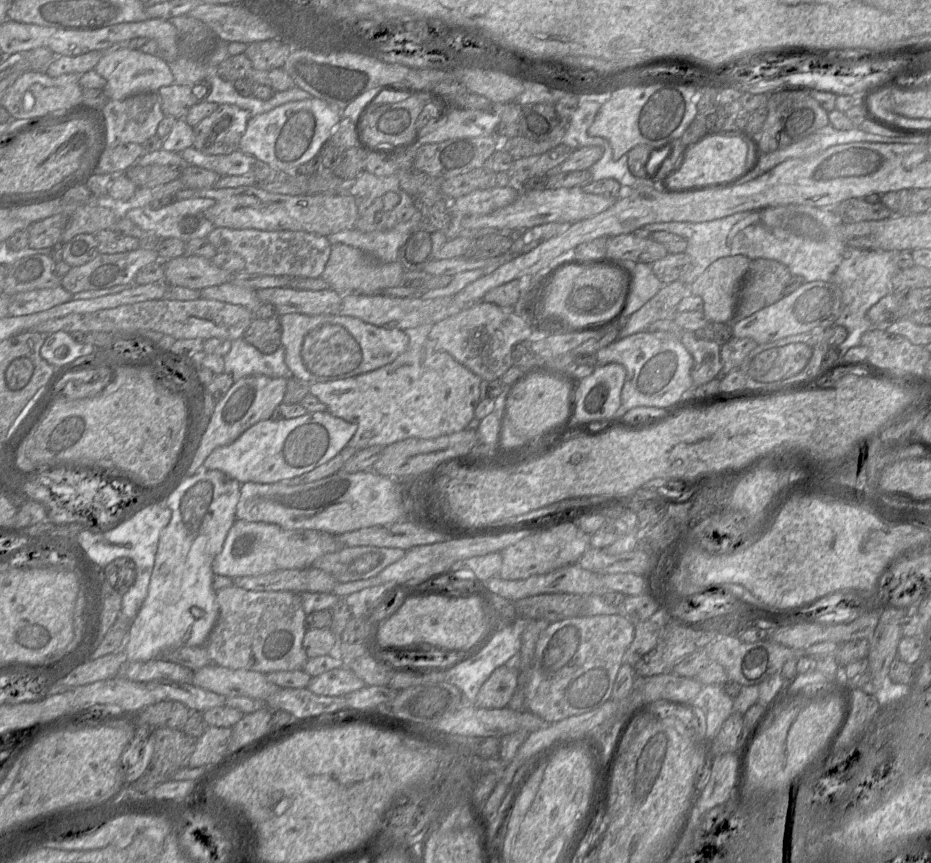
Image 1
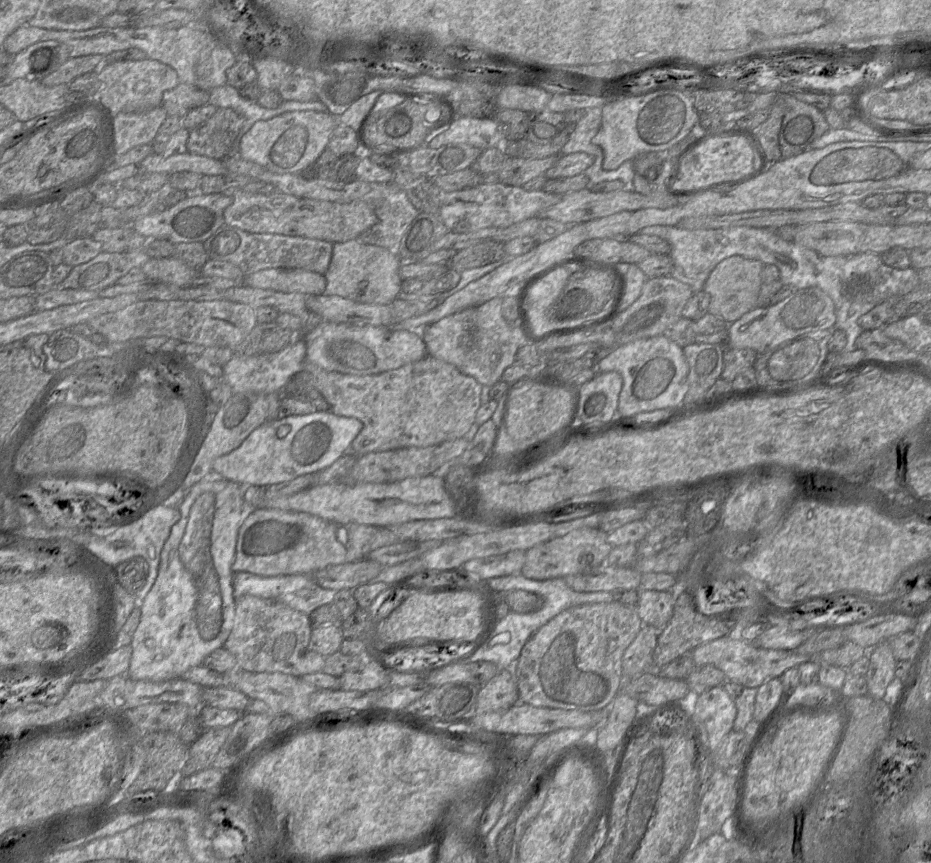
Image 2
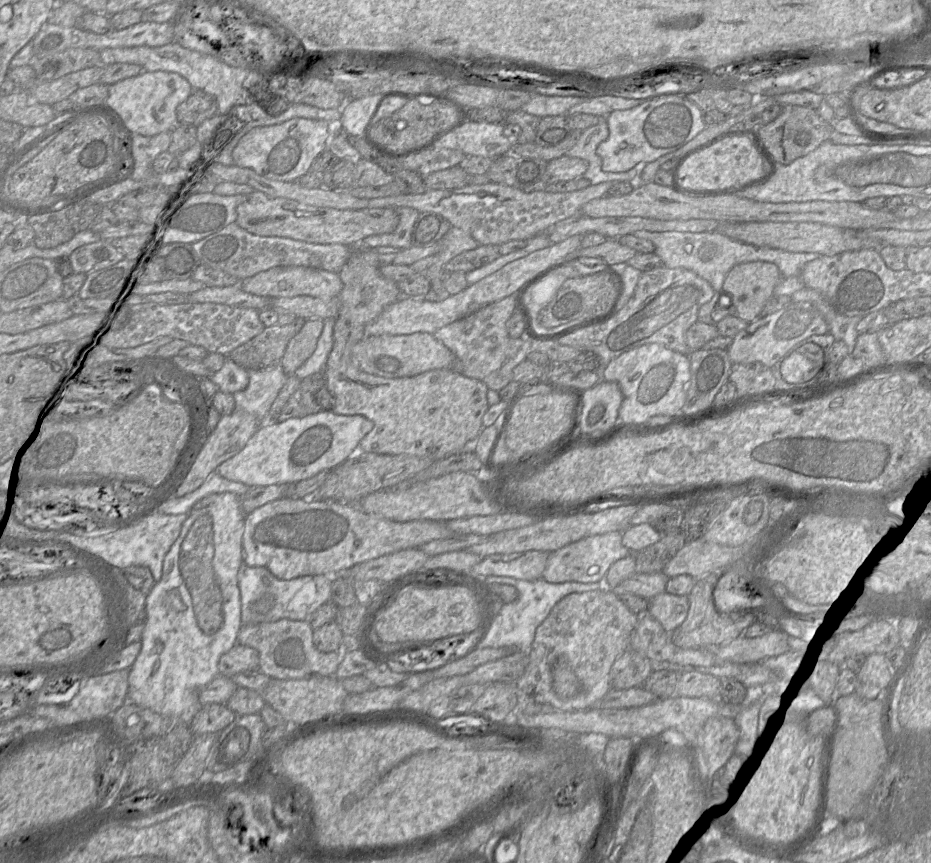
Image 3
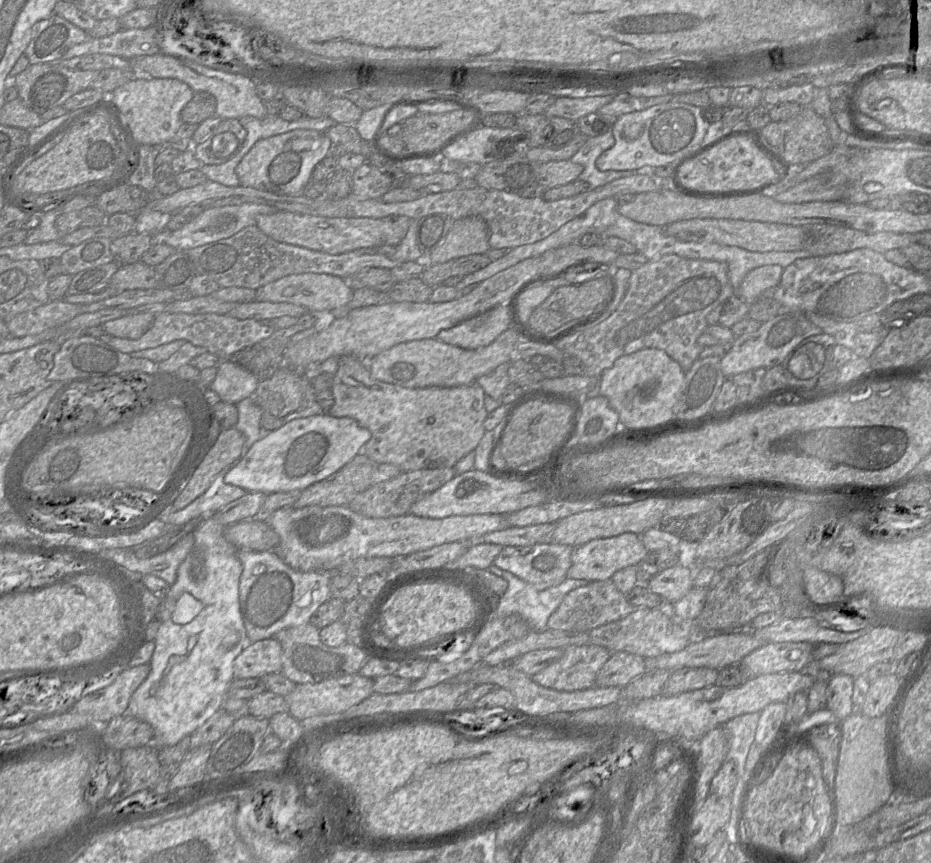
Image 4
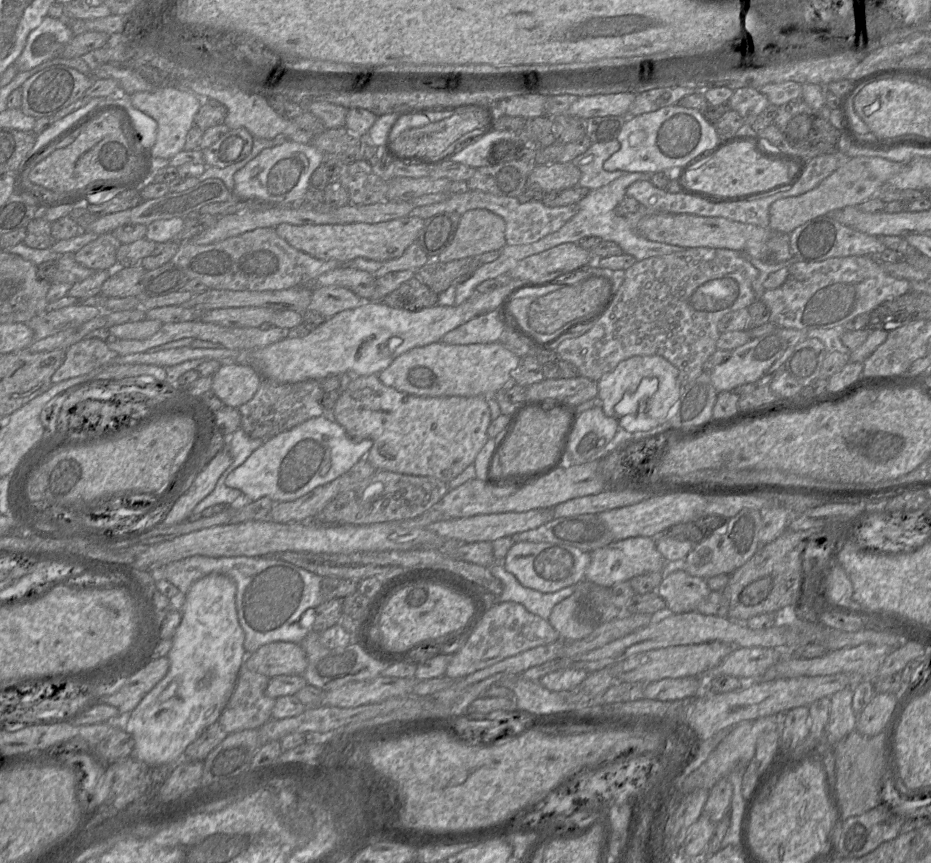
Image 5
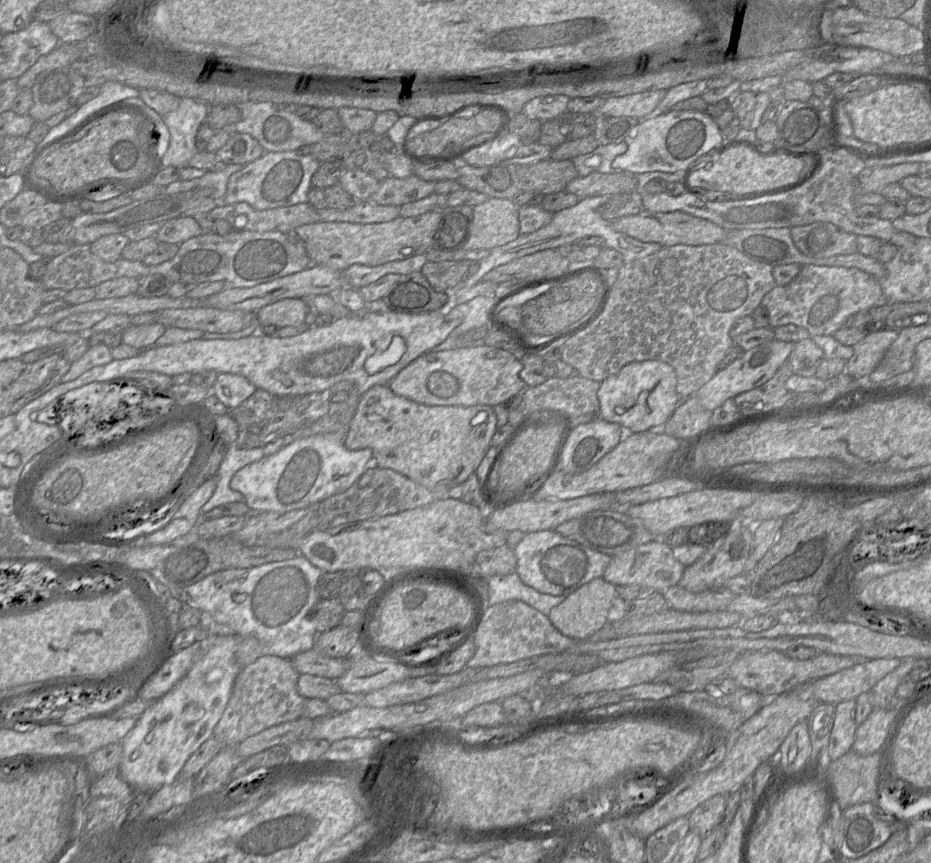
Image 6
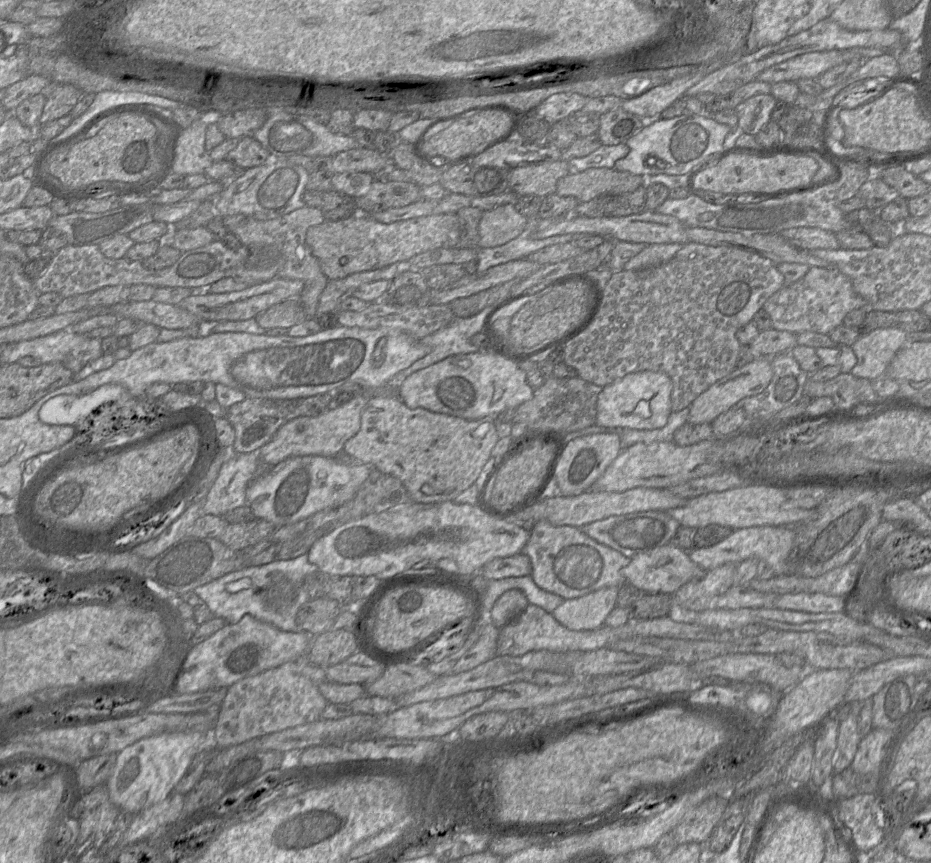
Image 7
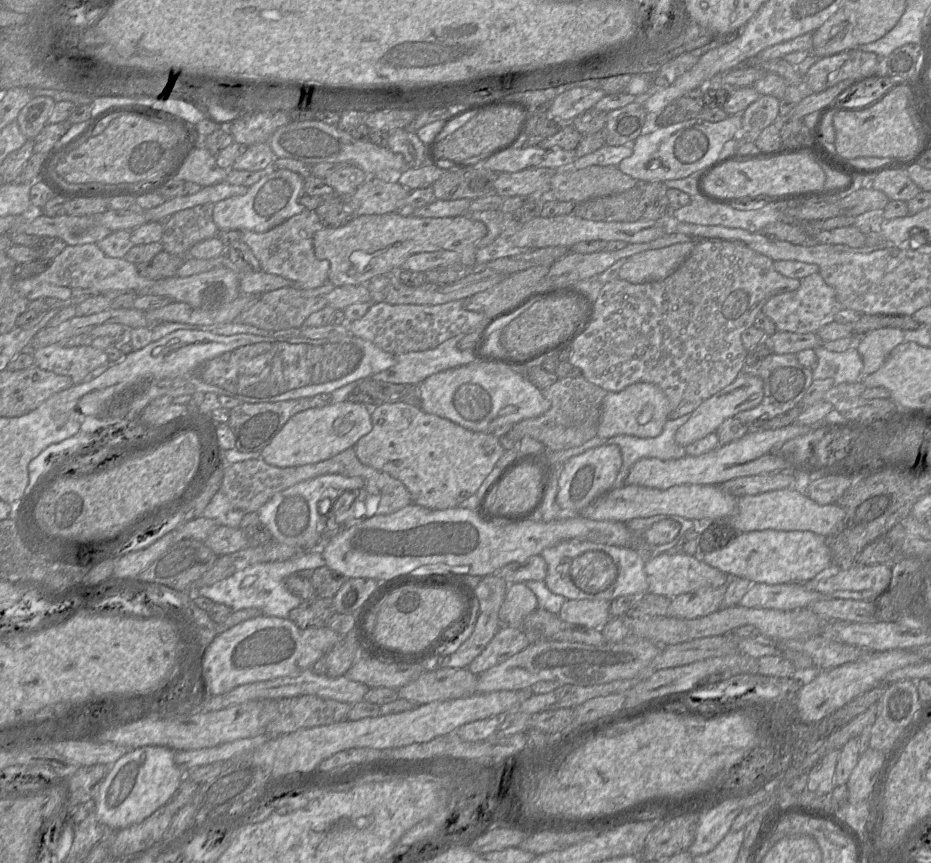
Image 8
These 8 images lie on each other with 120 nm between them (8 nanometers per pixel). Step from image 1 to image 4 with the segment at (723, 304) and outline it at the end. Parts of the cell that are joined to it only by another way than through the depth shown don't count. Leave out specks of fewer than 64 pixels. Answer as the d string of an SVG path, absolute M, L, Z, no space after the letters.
M764 265L750 270L744 276L736 293L751 305L763 291L779 284L783 269L780 265Z

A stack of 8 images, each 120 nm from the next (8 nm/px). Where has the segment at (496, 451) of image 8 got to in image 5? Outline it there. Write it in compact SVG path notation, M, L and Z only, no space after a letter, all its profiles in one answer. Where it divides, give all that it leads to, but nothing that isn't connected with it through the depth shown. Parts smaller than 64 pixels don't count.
M377 374L353 376L347 388L340 393L335 406L331 411L331 417L343 427L347 436L354 442L359 442L363 439L371 439L373 441L373 445L365 455L365 458L376 469L376 471L390 471L406 475L429 476L442 480L446 483L458 476L467 466L474 462L477 454L489 439L487 435L487 428L491 422L490 409L486 403L486 396L416 396L384 385L379 380Z

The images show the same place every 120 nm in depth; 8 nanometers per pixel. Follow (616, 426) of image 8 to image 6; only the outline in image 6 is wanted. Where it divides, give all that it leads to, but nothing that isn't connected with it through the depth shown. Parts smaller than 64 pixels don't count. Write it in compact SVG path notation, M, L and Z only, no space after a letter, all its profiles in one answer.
M645 360L626 364L621 370L605 378L597 392L598 416L629 428L633 433L665 424L680 405L676 391L677 378L674 368L663 361Z

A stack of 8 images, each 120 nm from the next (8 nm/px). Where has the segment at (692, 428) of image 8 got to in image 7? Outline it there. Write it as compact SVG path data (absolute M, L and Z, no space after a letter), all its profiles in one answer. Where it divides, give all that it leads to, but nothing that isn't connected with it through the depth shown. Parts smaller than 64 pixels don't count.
M760 356L742 367L737 367L730 374L712 384L691 403L688 422L691 424L711 424L721 413L729 410L741 399L757 395L765 390L773 376L770 358Z

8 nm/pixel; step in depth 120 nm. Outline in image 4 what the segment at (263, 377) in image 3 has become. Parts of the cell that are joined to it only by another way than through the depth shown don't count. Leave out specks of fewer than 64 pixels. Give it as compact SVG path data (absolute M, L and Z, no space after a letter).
M247 397L236 404L238 421L235 428L245 437L240 459L246 455L251 446L263 435L261 428L261 408L255 402L255 397Z

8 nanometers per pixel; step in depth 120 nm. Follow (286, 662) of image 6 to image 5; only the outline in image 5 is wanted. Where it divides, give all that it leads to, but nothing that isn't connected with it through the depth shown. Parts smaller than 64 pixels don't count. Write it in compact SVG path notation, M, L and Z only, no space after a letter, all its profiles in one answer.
M243 661L235 689L218 719L227 734L259 729L271 719L275 699L265 695L269 679L247 669Z

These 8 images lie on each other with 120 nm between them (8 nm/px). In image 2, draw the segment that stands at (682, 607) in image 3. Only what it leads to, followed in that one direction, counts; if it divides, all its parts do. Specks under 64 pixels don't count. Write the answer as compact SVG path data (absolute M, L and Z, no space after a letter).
M639 590L635 609L643 624L663 629L673 615L674 605L674 591Z

